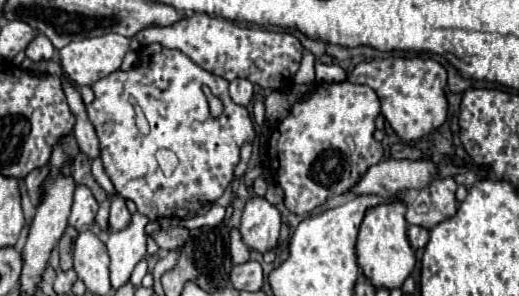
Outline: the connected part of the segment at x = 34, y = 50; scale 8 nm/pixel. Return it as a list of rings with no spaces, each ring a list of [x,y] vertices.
[[[39,33],[39,35],[29,43],[29,47],[25,49],[25,53],[27,53],[27,57],[29,57],[31,61],[51,59],[53,53],[55,53],[55,47],[53,47],[53,43],[51,43],[49,39],[45,39],[45,35]]]

